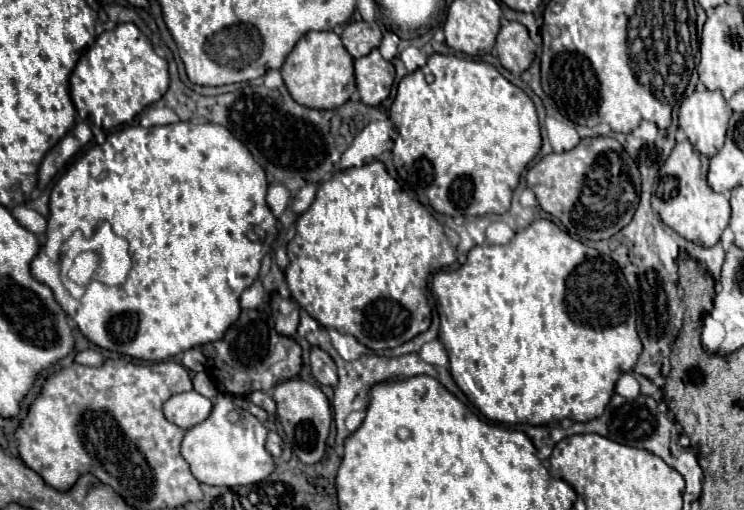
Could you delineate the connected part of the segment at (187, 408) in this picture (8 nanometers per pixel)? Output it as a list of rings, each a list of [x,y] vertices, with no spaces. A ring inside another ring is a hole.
[[[190,390],[190,392],[182,392],[182,394],[174,394],[166,404],[164,404],[164,416],[188,430],[200,422],[204,422],[212,412],[212,400],[208,400],[206,396]]]

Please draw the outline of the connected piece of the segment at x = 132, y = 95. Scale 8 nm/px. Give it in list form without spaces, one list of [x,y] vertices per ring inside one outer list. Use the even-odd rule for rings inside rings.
[[[118,24],[114,30],[100,34],[94,46],[78,60],[70,76],[70,96],[84,122],[114,128],[130,122],[148,104],[158,102],[168,84],[168,64],[154,52],[150,40],[134,24]]]

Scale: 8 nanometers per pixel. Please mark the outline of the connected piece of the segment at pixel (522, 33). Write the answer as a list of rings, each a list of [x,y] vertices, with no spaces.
[[[506,22],[498,32],[496,50],[498,60],[506,70],[522,74],[534,60],[536,45],[530,40],[526,26],[520,22]]]

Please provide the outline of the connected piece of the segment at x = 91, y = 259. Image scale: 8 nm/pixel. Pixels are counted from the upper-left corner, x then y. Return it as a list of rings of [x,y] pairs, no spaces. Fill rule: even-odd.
[[[80,254],[74,262],[74,268],[72,268],[70,276],[74,278],[74,282],[86,286],[92,280],[94,268],[96,268],[96,254]],[[88,274],[90,274],[90,278],[88,278]]]

